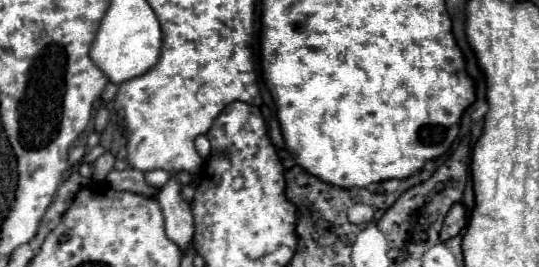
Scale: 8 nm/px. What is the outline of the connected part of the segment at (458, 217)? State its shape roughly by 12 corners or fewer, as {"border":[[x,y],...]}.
{"border":[[455,203],[445,217],[441,239],[455,237],[467,225],[467,207]]}

